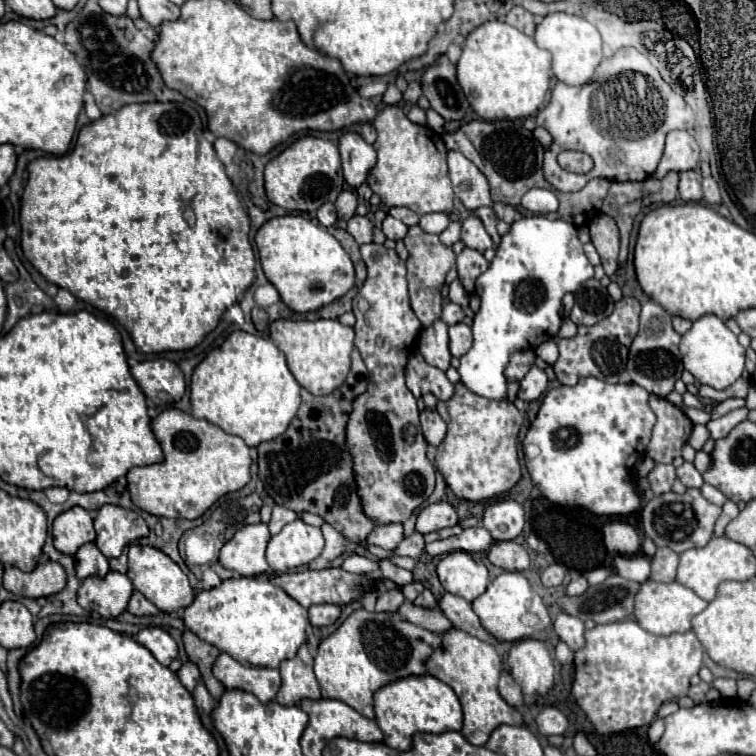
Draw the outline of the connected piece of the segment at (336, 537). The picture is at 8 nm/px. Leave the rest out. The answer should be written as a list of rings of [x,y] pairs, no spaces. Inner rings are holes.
[[[325,523],[325,525],[321,527],[321,531],[323,531],[323,537],[325,537],[325,549],[323,549],[321,557],[333,561],[333,559],[337,559],[337,557],[343,553],[343,549],[355,549],[355,543],[349,543],[349,541],[347,541],[339,531],[335,531],[331,525]]]

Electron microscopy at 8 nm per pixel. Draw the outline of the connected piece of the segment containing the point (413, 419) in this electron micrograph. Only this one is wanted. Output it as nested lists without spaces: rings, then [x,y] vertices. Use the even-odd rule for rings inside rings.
[[[367,243],[361,247],[363,261],[367,265],[367,279],[357,297],[353,299],[353,313],[357,317],[355,323],[355,347],[359,349],[363,363],[367,365],[369,371],[369,387],[363,393],[365,399],[357,399],[353,403],[353,413],[347,423],[347,447],[353,455],[353,471],[359,487],[359,495],[365,505],[365,513],[377,521],[377,525],[387,525],[387,523],[405,523],[411,513],[433,493],[435,487],[435,469],[425,457],[427,451],[427,441],[423,439],[421,425],[419,425],[419,411],[417,411],[417,401],[411,395],[411,391],[405,387],[405,365],[409,357],[409,349],[413,347],[419,331],[421,331],[421,321],[415,317],[411,305],[409,305],[409,295],[407,295],[407,279],[405,279],[405,263],[397,257],[395,251],[385,249],[383,245]],[[361,303],[367,303],[363,309]]]

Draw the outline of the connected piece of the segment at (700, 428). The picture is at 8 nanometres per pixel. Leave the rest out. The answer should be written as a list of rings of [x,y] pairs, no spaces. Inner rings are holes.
[[[695,425],[695,427],[693,427],[693,433],[691,433],[691,437],[689,437],[687,443],[689,443],[695,451],[701,451],[707,439],[709,439],[709,429],[707,429],[707,425]]]

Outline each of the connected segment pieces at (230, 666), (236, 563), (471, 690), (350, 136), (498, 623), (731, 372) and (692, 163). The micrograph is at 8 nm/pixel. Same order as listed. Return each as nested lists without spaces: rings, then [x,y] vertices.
[[[221,653],[215,661],[213,675],[225,685],[225,689],[243,689],[247,693],[255,693],[259,701],[273,701],[281,687],[277,669],[247,667],[227,653]]]
[[[265,523],[241,527],[231,541],[221,549],[219,563],[229,571],[237,571],[243,577],[255,577],[269,571],[265,561],[265,549],[271,533]]]
[[[451,629],[443,635],[443,645],[429,657],[427,671],[431,677],[437,677],[439,681],[447,683],[459,697],[465,715],[461,733],[471,745],[485,745],[499,725],[523,725],[523,715],[515,707],[507,705],[497,691],[501,659],[493,645],[483,643],[461,629]]]
[[[345,133],[339,139],[339,151],[343,161],[343,177],[353,189],[357,189],[367,181],[367,173],[377,161],[377,153],[373,145],[363,141],[357,133]]]
[[[505,571],[499,577],[495,577],[489,583],[487,591],[473,601],[473,611],[479,615],[481,625],[503,641],[527,639],[527,637],[533,637],[533,635],[545,631],[547,627],[551,627],[551,617],[549,617],[547,607],[543,605],[541,597],[533,593],[529,581],[517,571],[513,571],[513,573]]]
[[[703,315],[693,323],[693,327],[681,337],[679,351],[683,355],[685,369],[703,385],[717,391],[731,387],[745,369],[745,347],[739,345],[737,335],[733,335],[725,323],[715,315]]]
[[[671,131],[667,135],[663,159],[655,171],[655,179],[663,179],[669,171],[697,169],[699,165],[699,145],[689,131]]]

